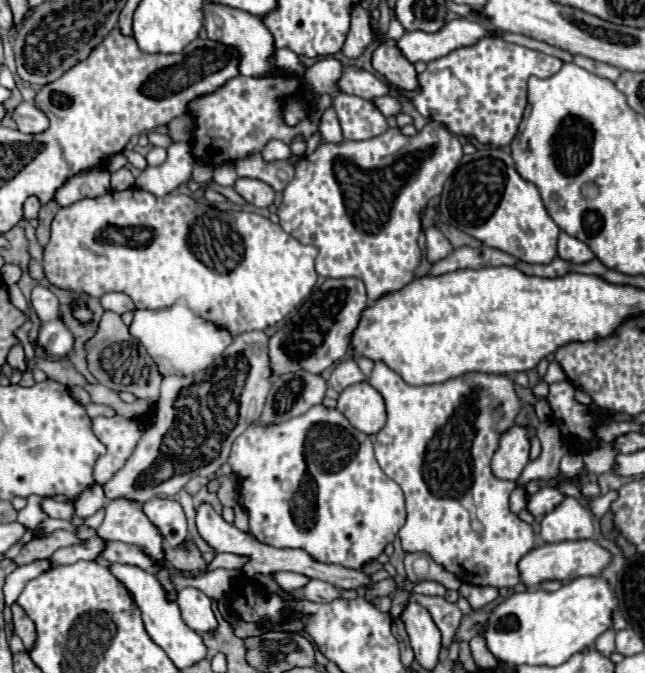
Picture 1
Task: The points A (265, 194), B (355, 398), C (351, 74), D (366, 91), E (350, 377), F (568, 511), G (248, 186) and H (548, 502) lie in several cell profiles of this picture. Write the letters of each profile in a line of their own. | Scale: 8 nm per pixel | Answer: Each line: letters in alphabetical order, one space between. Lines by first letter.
A G
B
C D
E
F
H

